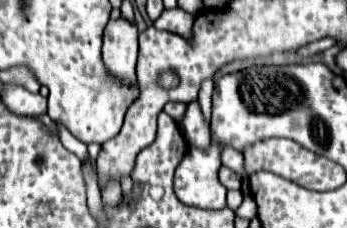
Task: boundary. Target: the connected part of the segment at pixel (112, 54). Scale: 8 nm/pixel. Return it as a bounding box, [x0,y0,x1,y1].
[103,18,139,82]

